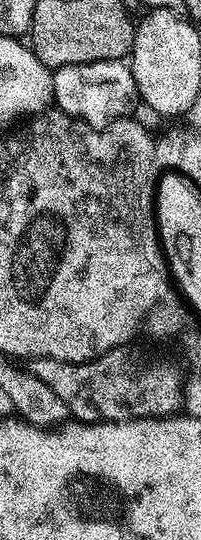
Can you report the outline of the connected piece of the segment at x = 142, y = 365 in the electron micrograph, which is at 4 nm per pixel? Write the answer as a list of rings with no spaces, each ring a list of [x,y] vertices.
[[[122,346],[103,354],[94,360],[82,364],[59,362],[51,358],[34,360],[31,371],[40,380],[47,382],[59,398],[63,398],[69,407],[69,415],[77,422],[97,422],[107,420],[142,420],[144,416],[171,416],[181,408],[181,389],[183,376],[180,376],[169,364],[152,364],[149,360],[140,360],[128,347]]]

